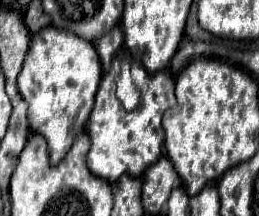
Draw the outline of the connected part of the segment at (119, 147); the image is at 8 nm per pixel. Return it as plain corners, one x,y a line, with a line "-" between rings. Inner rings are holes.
132,65
132,79
134,85
140,89
140,103
134,111
126,111
120,101
114,95
114,85
108,89
100,89
96,93
96,103
88,119
88,135
90,135
90,151
88,151
88,169
108,179
110,183
116,183
122,175
128,177
142,177
142,171
154,163
154,159
160,159
162,155
162,143
164,143
164,131
162,131
162,115
164,111
174,105
174,83
172,75
168,71
158,71
154,75
148,75
138,65

